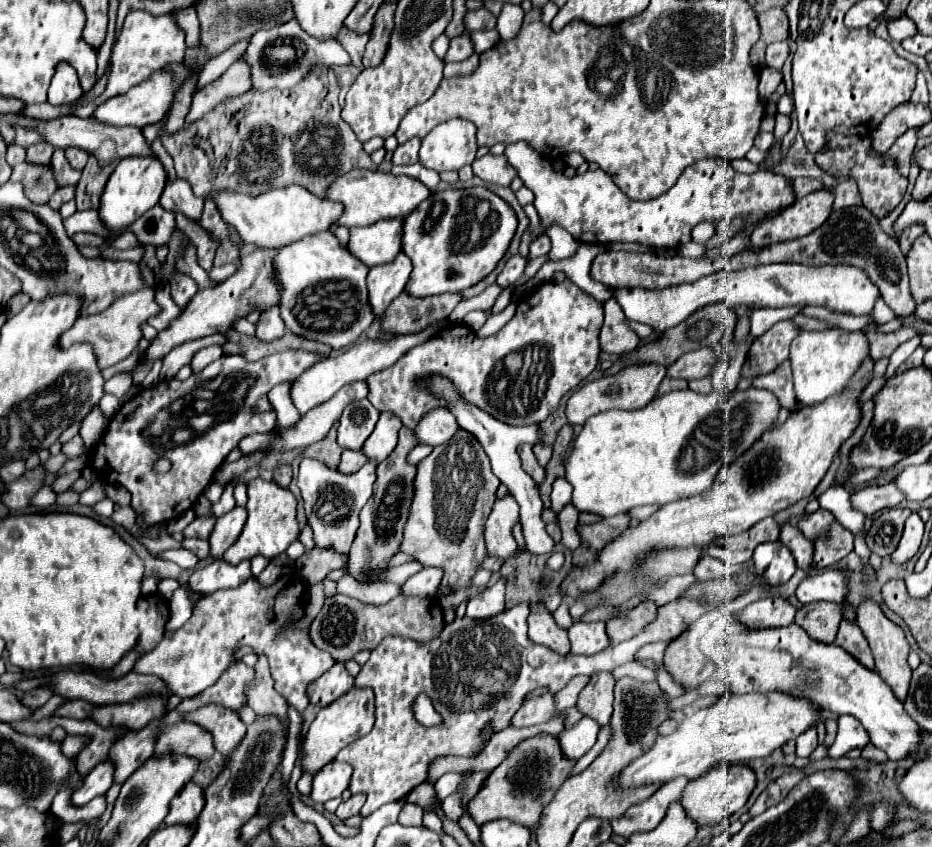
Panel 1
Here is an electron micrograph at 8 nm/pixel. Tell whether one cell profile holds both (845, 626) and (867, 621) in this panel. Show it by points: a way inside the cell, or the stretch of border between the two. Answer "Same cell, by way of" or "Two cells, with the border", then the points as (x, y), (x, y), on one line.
Two cells, with the border (855, 620), (870, 644), (874, 658), (874, 670)

